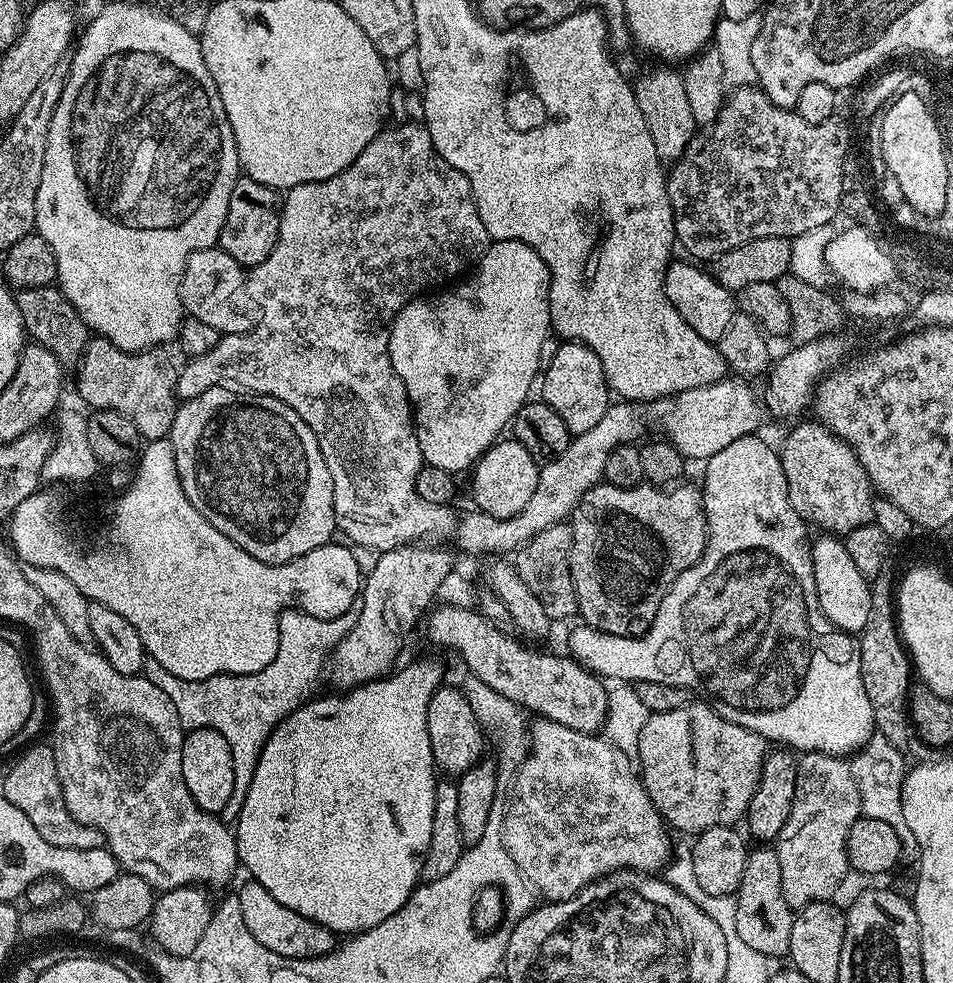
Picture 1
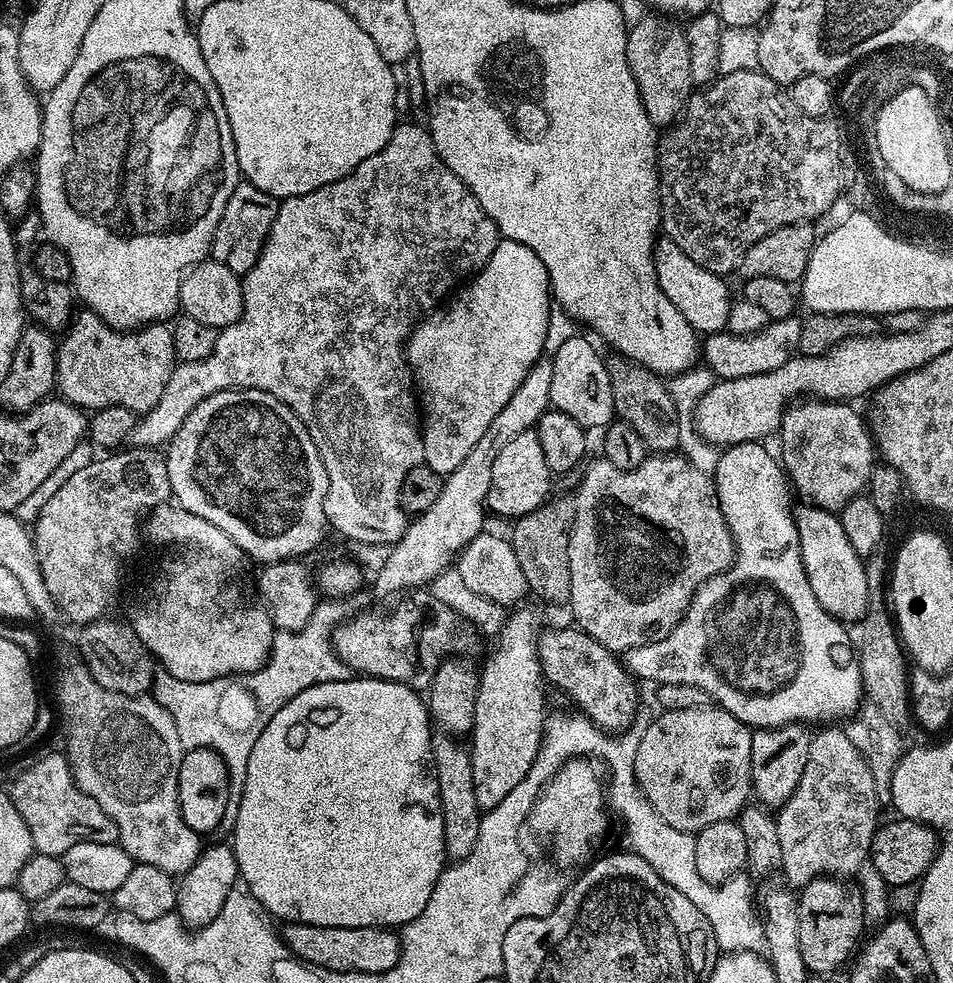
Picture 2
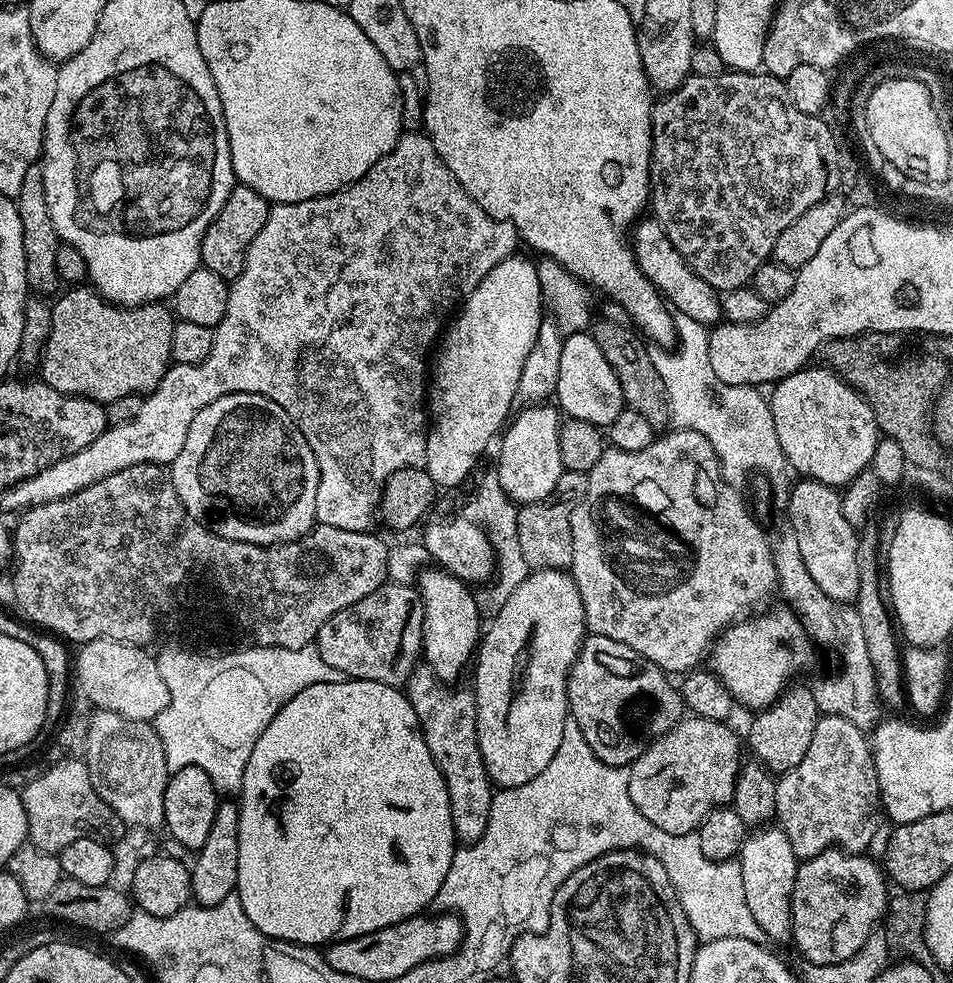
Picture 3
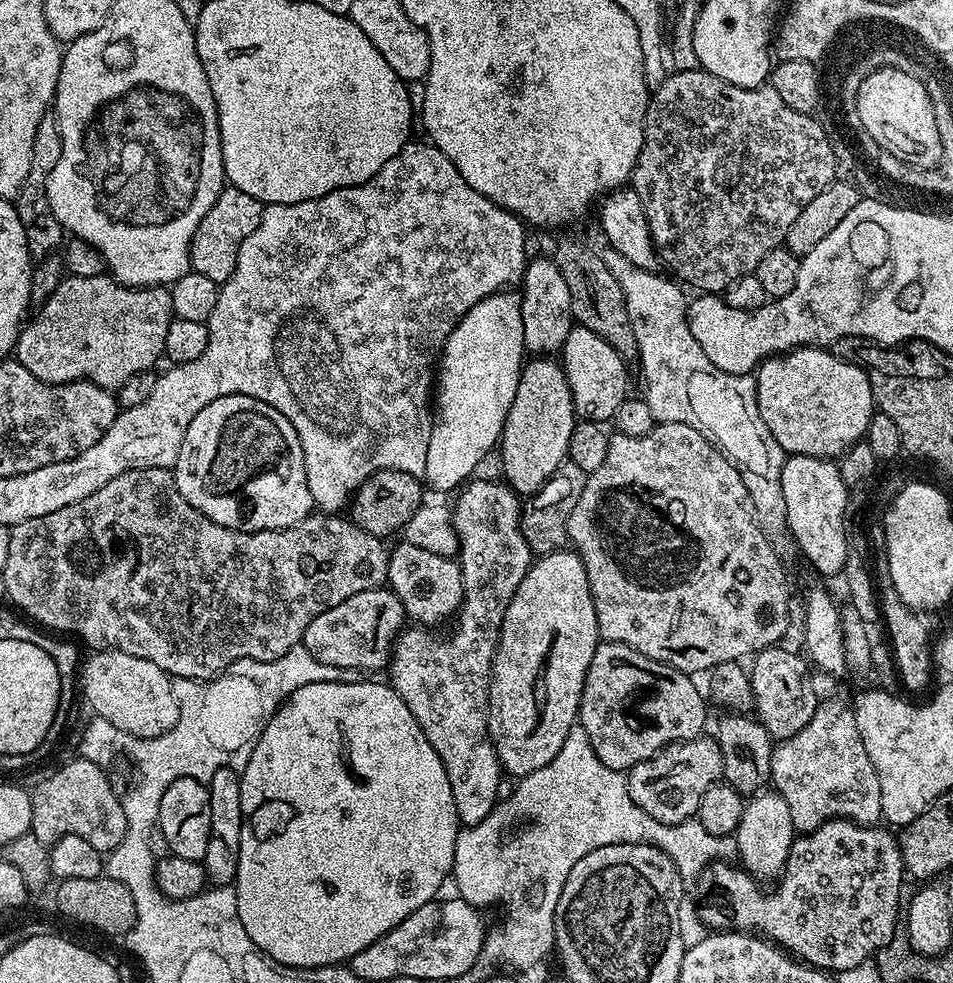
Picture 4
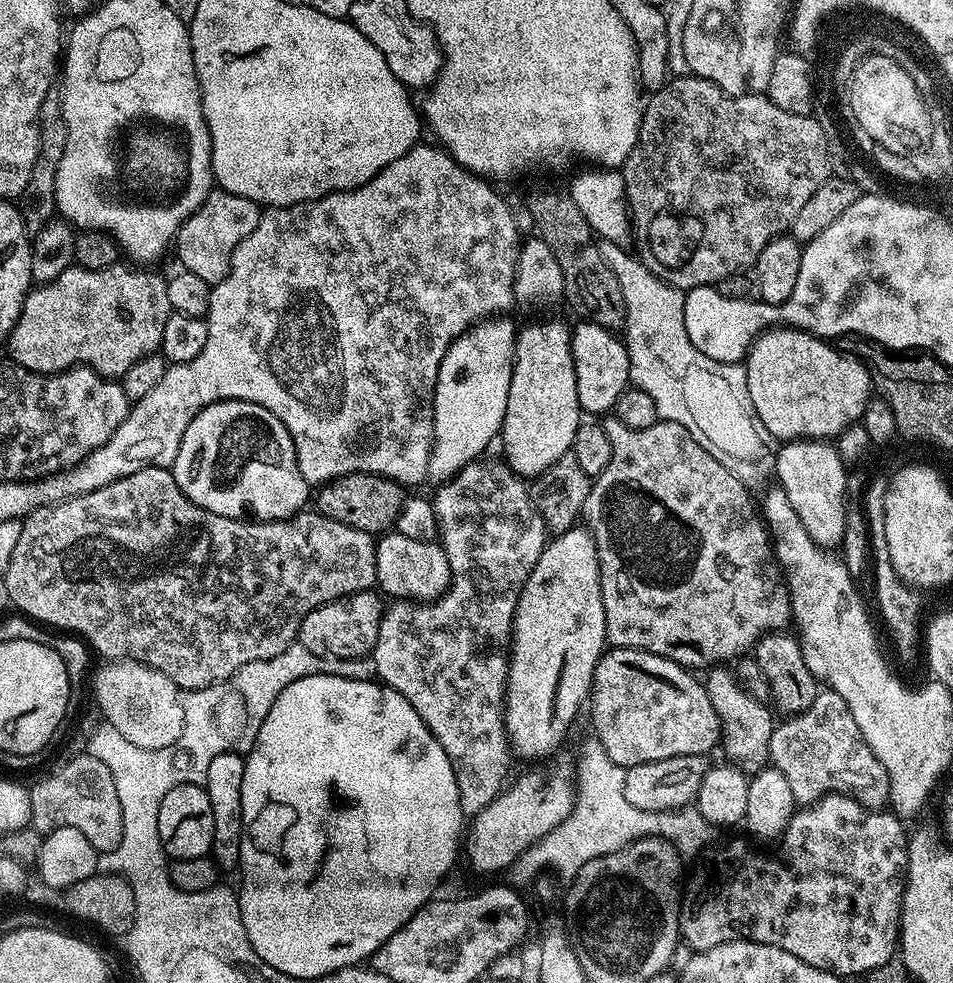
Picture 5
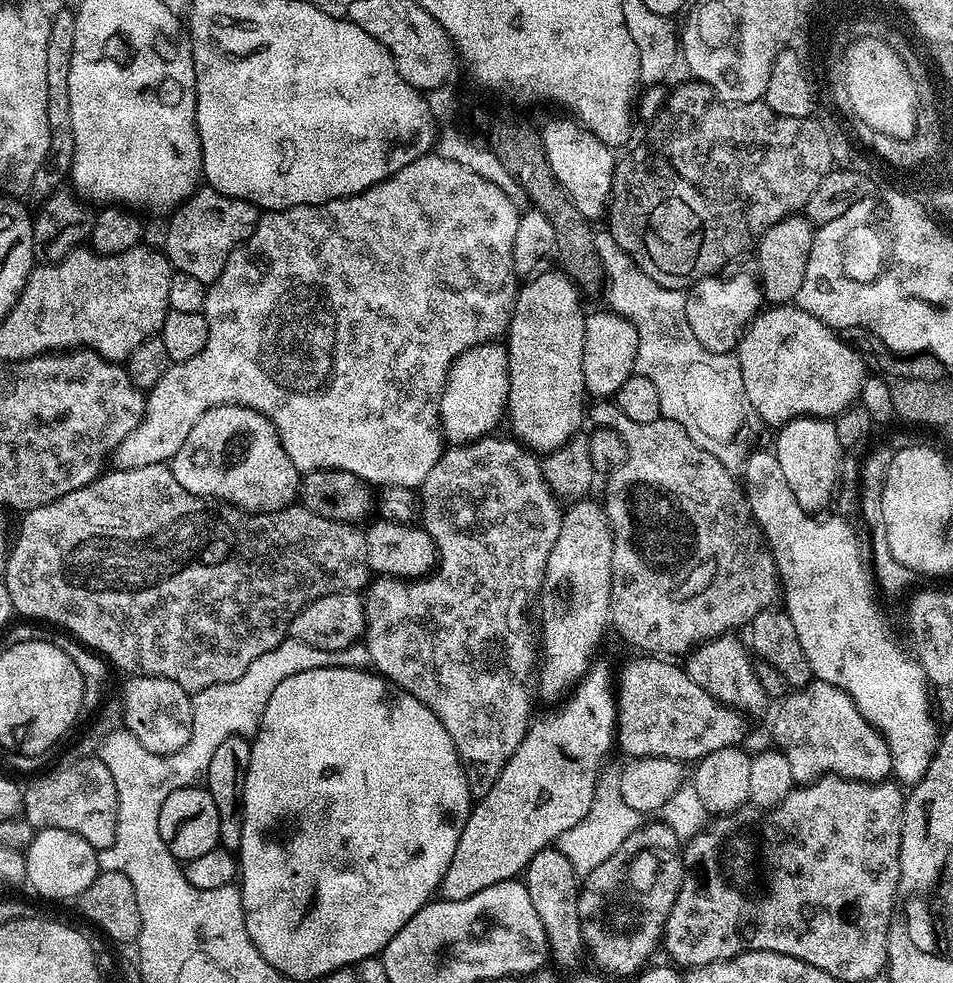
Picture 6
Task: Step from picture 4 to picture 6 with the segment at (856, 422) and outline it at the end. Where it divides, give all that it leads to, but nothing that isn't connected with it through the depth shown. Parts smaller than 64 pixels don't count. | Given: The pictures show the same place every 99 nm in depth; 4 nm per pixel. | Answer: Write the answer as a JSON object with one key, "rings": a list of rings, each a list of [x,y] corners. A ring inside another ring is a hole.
{"rings":[[[795,303],[768,306],[757,314],[740,338],[738,355],[746,398],[750,398],[750,406],[754,406],[757,417],[763,423],[765,420],[768,424],[779,426],[788,424],[799,416],[835,418],[860,399],[866,375],[864,357],[855,352],[833,329],[814,318],[814,314],[806,314],[806,310]]]}

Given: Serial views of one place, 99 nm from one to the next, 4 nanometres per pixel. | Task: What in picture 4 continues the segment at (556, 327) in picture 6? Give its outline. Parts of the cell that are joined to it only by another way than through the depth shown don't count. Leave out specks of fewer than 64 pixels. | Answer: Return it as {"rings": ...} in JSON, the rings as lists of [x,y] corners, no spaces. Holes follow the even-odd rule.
{"rings":[[[532,358],[520,369],[520,385],[514,394],[514,402],[510,402],[510,410],[506,414],[504,432],[500,436],[498,453],[504,463],[504,476],[509,488],[521,497],[527,498],[537,492],[558,470],[560,464],[565,463],[570,446],[570,434],[578,422],[576,408],[572,404],[572,395],[568,379],[564,376],[563,367],[556,364],[552,358]]]}

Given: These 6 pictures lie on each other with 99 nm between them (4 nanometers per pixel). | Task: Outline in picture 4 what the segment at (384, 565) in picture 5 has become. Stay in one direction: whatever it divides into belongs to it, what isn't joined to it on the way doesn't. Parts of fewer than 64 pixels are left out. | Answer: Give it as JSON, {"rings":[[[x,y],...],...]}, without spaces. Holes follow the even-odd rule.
{"rings":[[[403,542],[397,544],[397,548],[393,547],[388,553],[388,579],[386,584],[402,602],[405,617],[420,626],[440,626],[440,623],[447,616],[448,619],[455,617],[460,610],[460,603],[464,597],[459,563],[451,556],[430,554],[430,550],[421,550],[419,546],[410,546]]]}

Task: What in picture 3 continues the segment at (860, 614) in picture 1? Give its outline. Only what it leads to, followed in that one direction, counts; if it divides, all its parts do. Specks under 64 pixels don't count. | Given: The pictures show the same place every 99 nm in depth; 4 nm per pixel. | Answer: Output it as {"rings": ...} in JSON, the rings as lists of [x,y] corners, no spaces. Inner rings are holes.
{"rings":[[[797,479],[791,485],[788,493],[788,506],[786,509],[787,523],[791,524],[794,534],[798,534],[798,546],[802,549],[802,559],[806,562],[806,570],[810,570],[810,578],[818,582],[822,594],[840,604],[851,605],[858,594],[858,532],[842,514],[841,493],[835,488],[826,486],[817,480]]]}

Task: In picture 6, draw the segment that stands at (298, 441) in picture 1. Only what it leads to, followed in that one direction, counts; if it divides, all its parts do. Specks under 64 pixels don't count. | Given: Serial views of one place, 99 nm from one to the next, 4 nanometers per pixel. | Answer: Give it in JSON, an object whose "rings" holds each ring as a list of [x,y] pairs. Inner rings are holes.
{"rings":[[[236,404],[202,414],[178,454],[172,457],[170,467],[174,478],[178,478],[190,494],[235,504],[245,512],[255,513],[293,507],[302,475],[294,462],[290,462],[276,427],[265,416]]]}

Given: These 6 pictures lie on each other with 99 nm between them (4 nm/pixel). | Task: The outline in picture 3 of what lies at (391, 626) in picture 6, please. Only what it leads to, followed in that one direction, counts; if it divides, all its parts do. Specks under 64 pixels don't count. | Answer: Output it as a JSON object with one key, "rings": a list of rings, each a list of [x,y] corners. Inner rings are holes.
{"rings":[[[418,666],[410,674],[406,685],[406,699],[408,701],[408,707],[414,710],[416,715],[416,722],[418,730],[424,735],[424,741],[426,746],[430,746],[430,758],[434,758],[434,762],[438,766],[438,770],[442,774],[444,779],[444,785],[448,791],[448,797],[450,798],[450,818],[452,819],[452,825],[454,826],[454,834],[456,835],[457,841],[461,845],[473,844],[478,842],[478,838],[482,838],[482,834],[486,834],[486,822],[490,822],[490,806],[492,805],[492,797],[494,795],[494,785],[490,777],[488,777],[488,771],[486,766],[482,762],[482,754],[480,753],[480,747],[478,746],[478,730],[476,729],[476,693],[471,687],[468,688],[456,688],[460,686],[453,686],[451,683],[442,681],[430,671],[426,666]]]}

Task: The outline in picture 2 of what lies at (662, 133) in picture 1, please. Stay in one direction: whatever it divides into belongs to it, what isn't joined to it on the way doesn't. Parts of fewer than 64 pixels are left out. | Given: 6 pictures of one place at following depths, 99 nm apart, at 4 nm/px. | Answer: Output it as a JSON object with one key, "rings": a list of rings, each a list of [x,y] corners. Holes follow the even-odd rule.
{"rings":[[[646,14],[628,31],[626,56],[631,73],[638,82],[639,96],[652,124],[666,128],[679,119],[694,85],[690,78],[689,44],[684,29],[660,14]]]}

